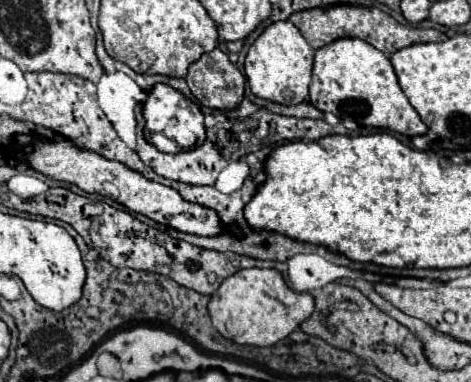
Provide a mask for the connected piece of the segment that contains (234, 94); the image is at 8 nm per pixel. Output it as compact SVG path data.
M220 49L204 53L188 67L186 83L192 95L210 109L230 111L244 99L244 75Z

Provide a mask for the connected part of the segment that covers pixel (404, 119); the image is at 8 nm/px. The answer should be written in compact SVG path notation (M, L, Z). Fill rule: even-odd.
M336 39L316 51L310 103L320 111L330 111L340 119L352 119L362 127L378 127L408 137L424 135L428 127L410 105L398 85L390 59L362 39Z

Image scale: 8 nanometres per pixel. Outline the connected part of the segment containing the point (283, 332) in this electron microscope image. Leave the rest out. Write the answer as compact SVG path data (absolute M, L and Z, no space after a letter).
M242 269L222 281L218 291L210 297L208 313L216 331L238 343L270 347L280 339L288 337L300 327L314 311L314 297L310 293L296 293L286 285L276 269Z

